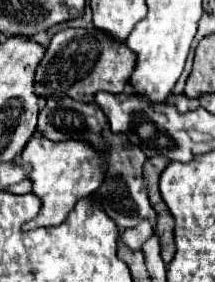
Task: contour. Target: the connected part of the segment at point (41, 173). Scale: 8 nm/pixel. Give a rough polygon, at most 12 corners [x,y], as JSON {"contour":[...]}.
{"contour":[[30,139],[30,193],[22,229],[62,223],[100,187],[102,157],[84,141]]}

